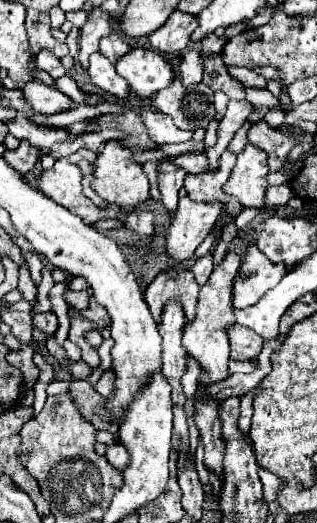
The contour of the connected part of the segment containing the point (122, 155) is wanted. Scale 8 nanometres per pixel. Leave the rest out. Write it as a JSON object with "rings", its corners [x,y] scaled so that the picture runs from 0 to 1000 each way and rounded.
{"rings":[[[347,268],[334,272],[322,294],[309,294],[303,302],[303,344],[290,348],[290,359],[303,363],[303,371],[347,386],[347,390],[372,390],[385,394],[397,405],[435,398],[448,386],[461,386],[467,375],[467,340],[448,325],[448,317],[435,310],[416,306],[423,291],[385,272],[385,268]]]}

